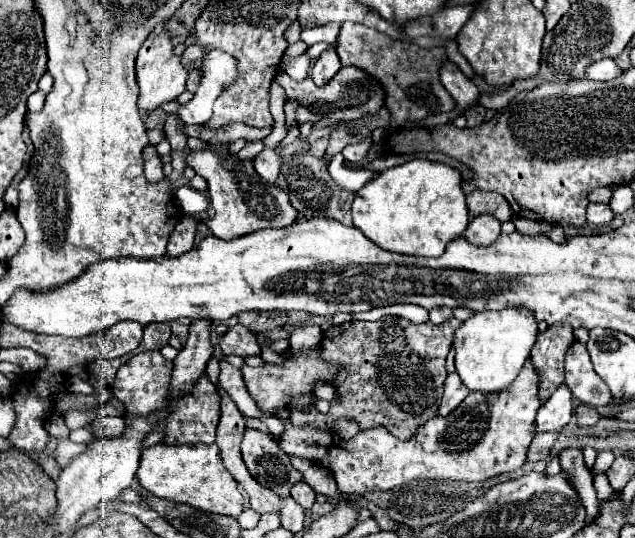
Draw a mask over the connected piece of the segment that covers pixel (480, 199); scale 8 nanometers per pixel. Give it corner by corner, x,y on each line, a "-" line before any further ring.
473,190
471,194
467,194
467,208
473,216
479,214
493,214
495,218
509,220
511,218
511,208
507,204
507,200
501,194
495,192
485,192
485,190

